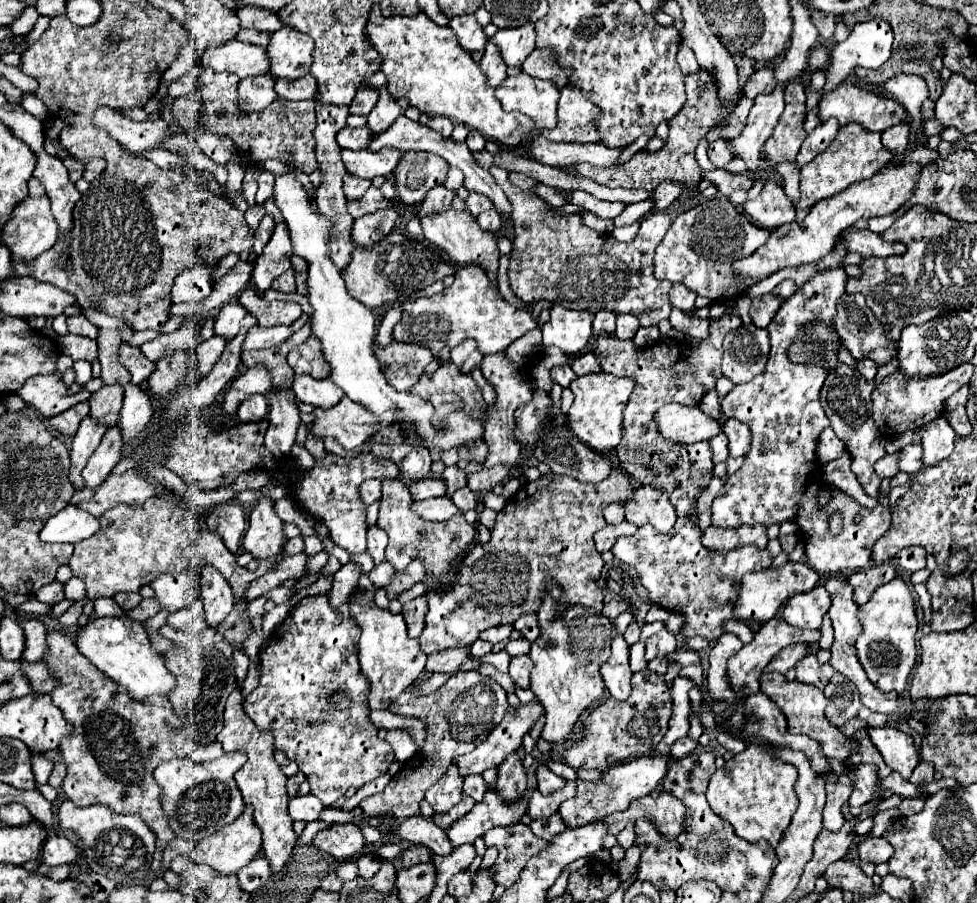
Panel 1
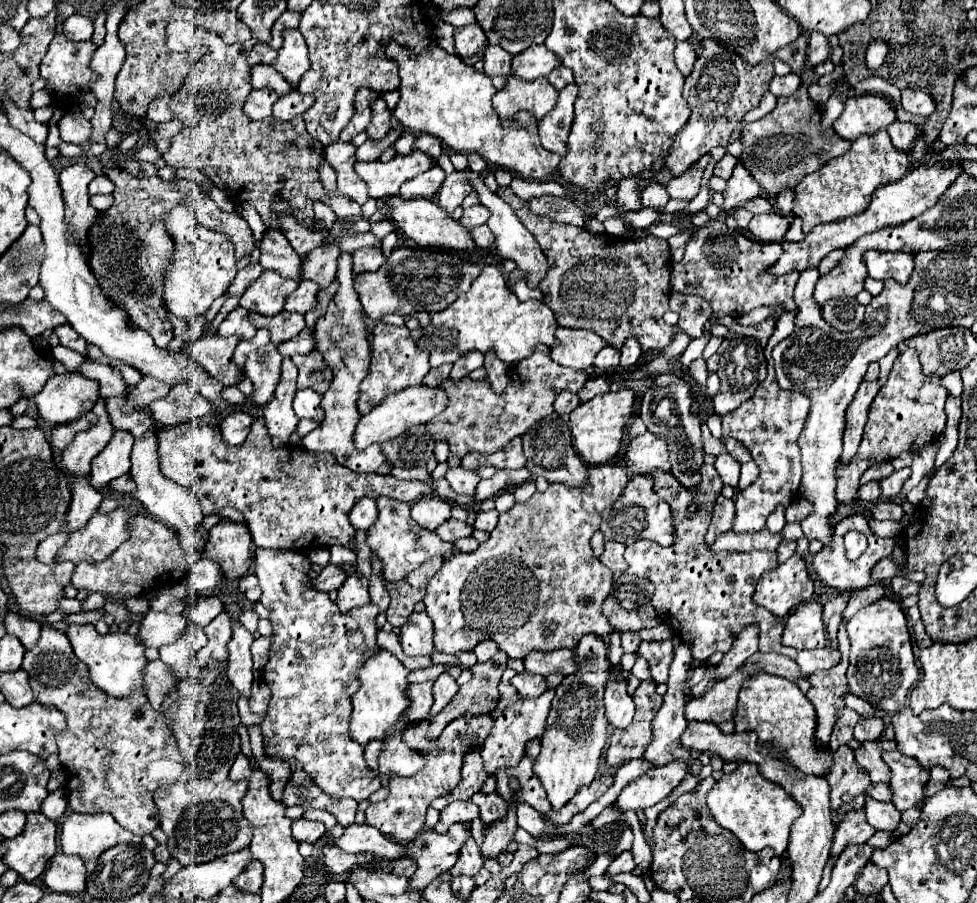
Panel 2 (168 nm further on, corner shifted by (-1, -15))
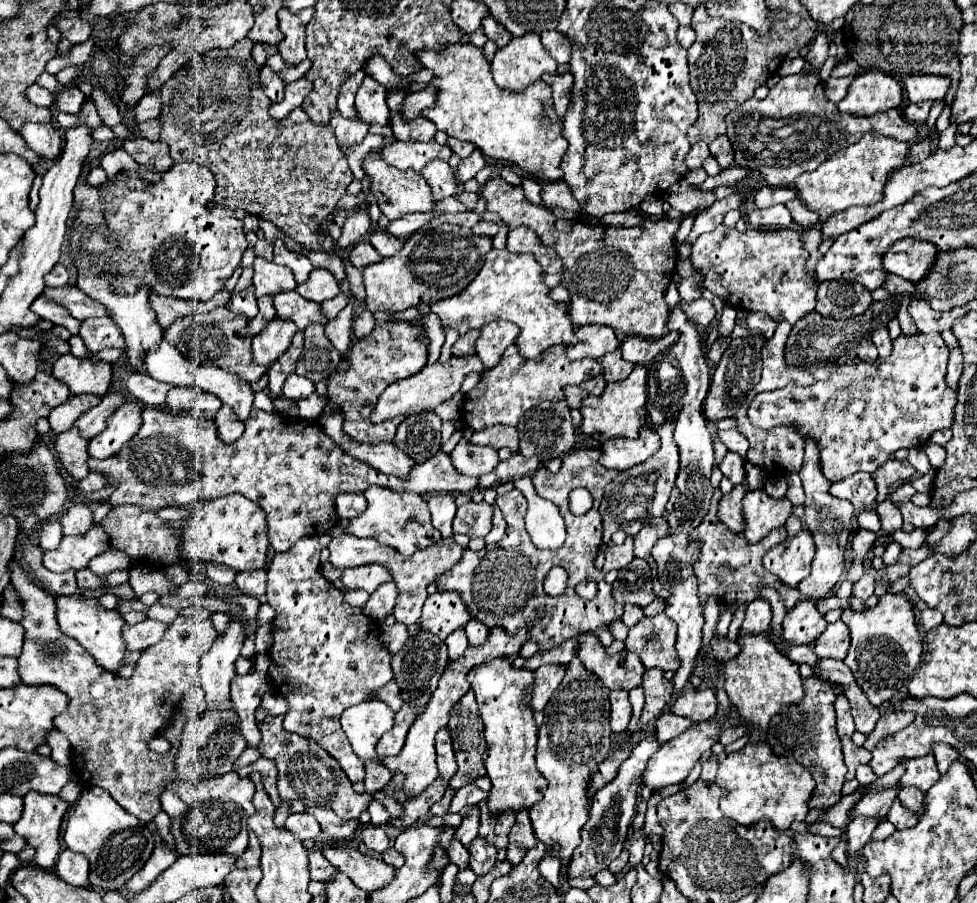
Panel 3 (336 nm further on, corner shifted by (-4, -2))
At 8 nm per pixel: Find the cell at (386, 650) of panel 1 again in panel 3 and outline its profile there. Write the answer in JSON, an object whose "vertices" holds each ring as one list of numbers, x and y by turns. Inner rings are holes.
{"vertices":[[373,699,343,711,341,727,359,759,377,759,375,745,393,727,393,717,393,711,385,703]]}

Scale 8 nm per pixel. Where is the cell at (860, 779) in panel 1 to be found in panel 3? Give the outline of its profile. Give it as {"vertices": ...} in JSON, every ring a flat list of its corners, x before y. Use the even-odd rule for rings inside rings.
{"vertices":[[899,801,893,803,893,807,889,809,889,815,887,815,887,821,895,825,895,829,911,829,913,825,919,823,919,815,905,809]]}

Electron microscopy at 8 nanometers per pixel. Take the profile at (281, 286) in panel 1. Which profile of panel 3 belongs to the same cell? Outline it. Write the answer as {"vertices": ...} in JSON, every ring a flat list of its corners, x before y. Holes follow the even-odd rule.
{"vertices":[[313,269,309,275,309,281,297,287,297,293,301,297,309,301,317,301,317,303,333,299,335,295,339,295,339,291,341,291,339,281,327,269]]}

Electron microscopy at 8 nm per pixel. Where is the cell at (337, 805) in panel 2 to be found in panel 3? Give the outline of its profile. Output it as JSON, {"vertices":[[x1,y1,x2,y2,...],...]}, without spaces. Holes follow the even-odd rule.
{"vertices":[[267,715,265,721,259,725,263,733,261,755,273,759,277,765,277,787,281,799,299,799,305,807,323,807,335,811,341,819,359,819,359,815,369,807,371,795,355,793,345,771,323,747,297,733,287,733,281,723,283,715]]}

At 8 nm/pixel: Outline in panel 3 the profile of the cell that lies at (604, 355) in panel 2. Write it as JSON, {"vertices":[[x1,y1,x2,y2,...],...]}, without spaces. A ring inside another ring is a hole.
{"vertices":[[613,351,613,353,605,355,601,359,601,367,603,367,603,377,607,383,623,381,631,373,631,371,625,371,625,361,621,359,621,351]]}

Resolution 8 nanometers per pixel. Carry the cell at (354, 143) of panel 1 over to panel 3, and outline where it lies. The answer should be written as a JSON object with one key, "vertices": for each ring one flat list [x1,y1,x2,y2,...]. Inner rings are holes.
{"vertices":[[427,85,423,91,409,93,409,99,405,99,405,103,403,103,403,115,405,115,405,119,421,117,423,109,435,107,435,101,437,101,437,89,433,85,431,87]]}

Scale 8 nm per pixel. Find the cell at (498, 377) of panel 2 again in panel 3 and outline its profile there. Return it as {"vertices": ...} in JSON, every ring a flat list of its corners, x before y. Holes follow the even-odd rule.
{"vertices":[[491,321,481,327,481,335,475,341,475,349,485,369,496,366,505,349,515,343,519,335,519,327,511,321]]}

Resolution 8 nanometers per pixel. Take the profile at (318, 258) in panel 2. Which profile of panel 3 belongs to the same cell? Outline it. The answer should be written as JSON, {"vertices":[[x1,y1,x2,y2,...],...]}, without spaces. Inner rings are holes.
{"vertices":[[359,209,355,213,351,213,341,229,341,237,337,241,337,247,349,247,353,243,359,243,365,239,365,235,371,229,371,217,367,211]]}

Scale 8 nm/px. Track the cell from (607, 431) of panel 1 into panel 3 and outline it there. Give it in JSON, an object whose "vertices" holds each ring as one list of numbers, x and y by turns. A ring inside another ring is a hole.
{"vertices":[[635,365,631,375,625,381,607,385,603,395,597,397,597,399,593,395,589,395,583,401,583,407,581,407,581,415,583,415,581,431,585,435,591,435,593,431,601,431,603,435,609,435,609,437,637,439,639,431,647,423,645,403,647,403,647,369,643,365]]}

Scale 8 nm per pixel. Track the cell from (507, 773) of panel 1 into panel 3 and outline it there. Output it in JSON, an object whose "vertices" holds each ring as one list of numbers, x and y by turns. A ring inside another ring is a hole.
{"vertices":[[473,839,473,843,469,845,469,855,469,869,473,869,473,873,479,877,493,869,497,861,497,847,487,843,485,839]]}

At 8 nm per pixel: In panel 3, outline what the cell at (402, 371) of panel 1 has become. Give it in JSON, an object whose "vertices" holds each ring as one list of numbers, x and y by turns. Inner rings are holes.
{"vertices":[[385,321,381,325,375,325,375,329,355,341,347,353,349,369,343,373,333,373,327,379,327,395,333,399,333,403,343,413,343,431,351,435,355,441,361,443,389,443,393,441,397,427,405,421,405,417,395,417,393,421,383,421,379,425,371,423,369,415,375,409,375,403,379,395,389,387,391,383,411,377,417,371,421,371,427,363,427,345,429,337,425,329,409,327,409,323,391,323]]}

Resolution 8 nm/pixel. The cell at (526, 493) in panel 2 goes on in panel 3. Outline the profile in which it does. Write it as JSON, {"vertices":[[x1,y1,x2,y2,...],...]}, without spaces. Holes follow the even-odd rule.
{"vertices":[[531,477,515,479,513,485,527,497,525,525,533,545,537,549,559,549,565,541,565,522,559,508,535,493]]}

